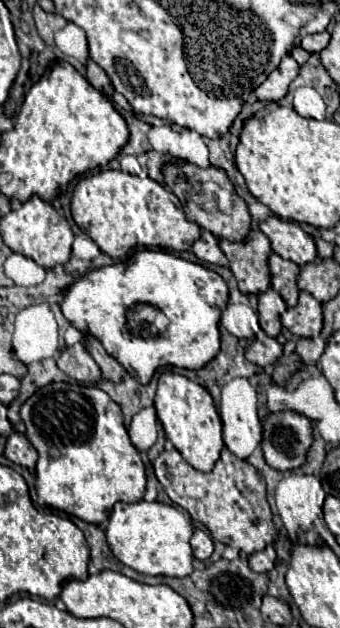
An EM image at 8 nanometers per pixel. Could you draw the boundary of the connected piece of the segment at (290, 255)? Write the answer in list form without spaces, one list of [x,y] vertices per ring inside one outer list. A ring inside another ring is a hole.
[[[269,216],[265,222],[259,224],[259,230],[271,240],[273,252],[277,252],[281,258],[293,260],[299,266],[317,260],[315,242],[307,232],[301,230],[297,222]]]

